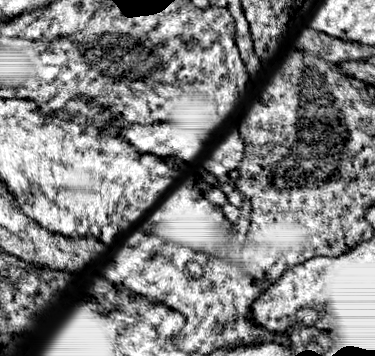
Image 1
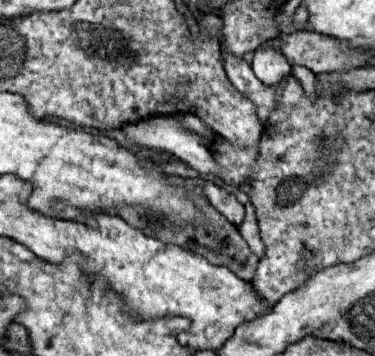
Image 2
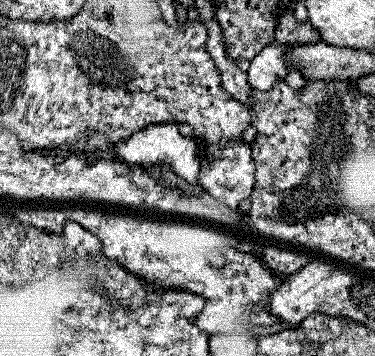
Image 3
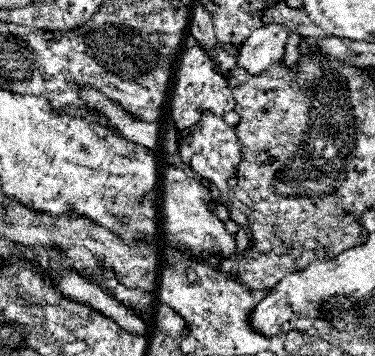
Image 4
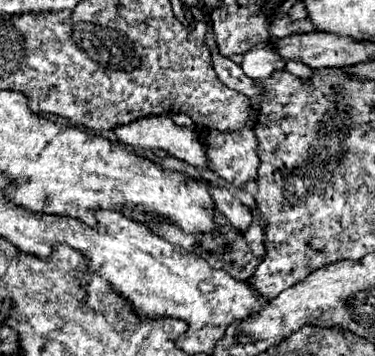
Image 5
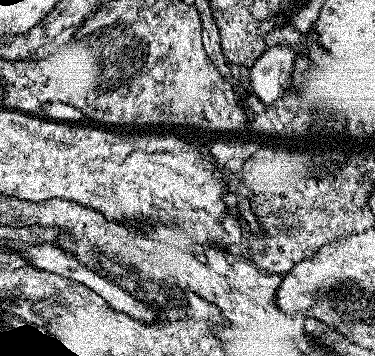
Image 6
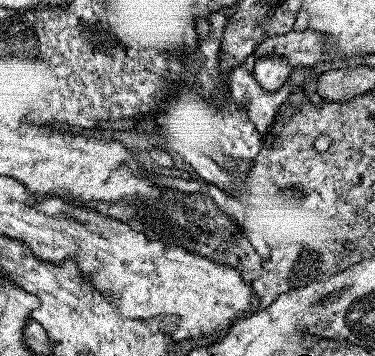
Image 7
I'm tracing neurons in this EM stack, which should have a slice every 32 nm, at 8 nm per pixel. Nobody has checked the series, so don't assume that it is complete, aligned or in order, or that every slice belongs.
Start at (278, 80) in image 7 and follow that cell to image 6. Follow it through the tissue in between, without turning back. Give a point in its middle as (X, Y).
(274, 73)

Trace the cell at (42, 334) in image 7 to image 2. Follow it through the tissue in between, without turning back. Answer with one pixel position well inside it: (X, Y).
(17, 338)

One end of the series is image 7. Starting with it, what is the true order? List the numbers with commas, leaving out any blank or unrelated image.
7, 2, 5, 3, 1, 4, 6

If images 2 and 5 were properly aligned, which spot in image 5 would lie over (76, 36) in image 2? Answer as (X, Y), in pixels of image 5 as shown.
(79, 36)

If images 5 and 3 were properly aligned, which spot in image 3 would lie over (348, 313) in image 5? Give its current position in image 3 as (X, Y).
(354, 302)

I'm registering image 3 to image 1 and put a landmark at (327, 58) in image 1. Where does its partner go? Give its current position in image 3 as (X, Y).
(352, 74)

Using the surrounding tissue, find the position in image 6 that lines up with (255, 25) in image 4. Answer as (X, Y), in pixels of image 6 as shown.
(260, 49)

